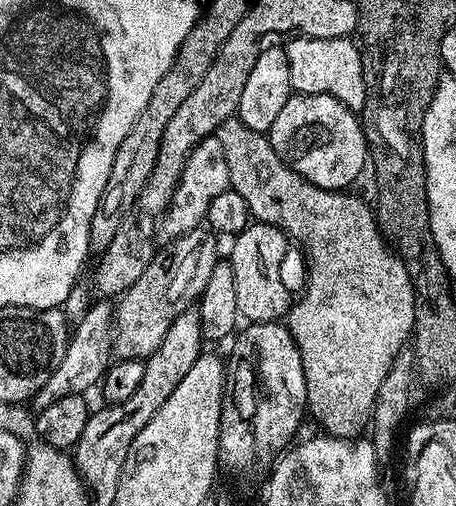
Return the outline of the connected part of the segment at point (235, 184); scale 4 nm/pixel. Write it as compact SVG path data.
M236 118L225 120L219 126L216 135L220 142L220 147L224 150L224 158L228 162L230 188L236 194L240 194L240 198L244 198L251 217L259 224L267 224L269 228L279 228L281 232L286 233L293 243L295 240L306 251L306 289L302 292L302 300L295 299L291 303L290 310L284 317L284 323L286 329L292 334L297 349L300 350L309 415L311 417L314 416L322 424L323 428L321 429L327 435L342 439L353 439L361 433L359 431L362 426L364 425L365 427L367 425L372 409L374 409L380 386L382 386L382 382L384 382L384 378L386 378L386 374L388 374L397 352L408 344L408 339L414 330L414 287L408 278L408 270L404 270L402 258L397 256L394 249L387 244L385 236L378 228L378 218L375 209L371 205L369 208L360 197L349 196L351 193L346 190L333 192L308 182L300 174L296 174L296 170L288 167L280 158L280 154L276 154L276 150L270 144L270 137L267 133L248 130L244 126L244 122L240 122Z

